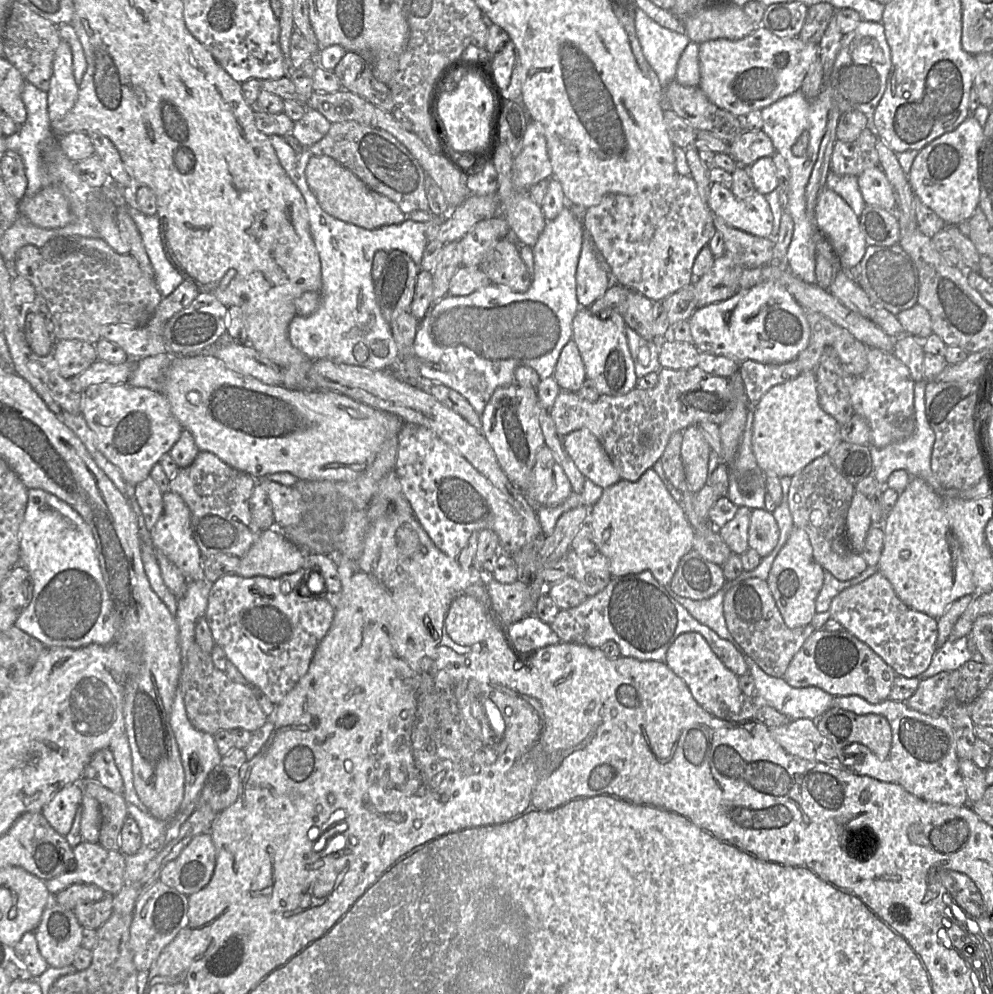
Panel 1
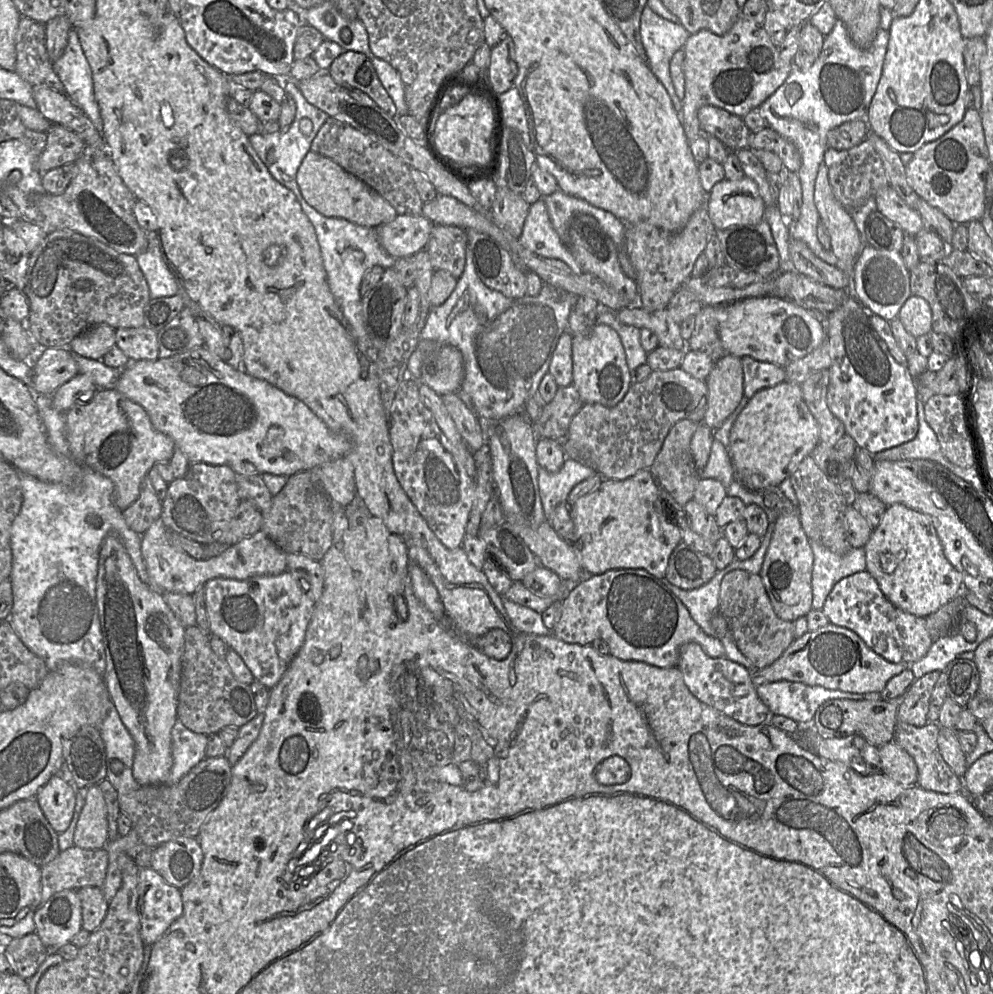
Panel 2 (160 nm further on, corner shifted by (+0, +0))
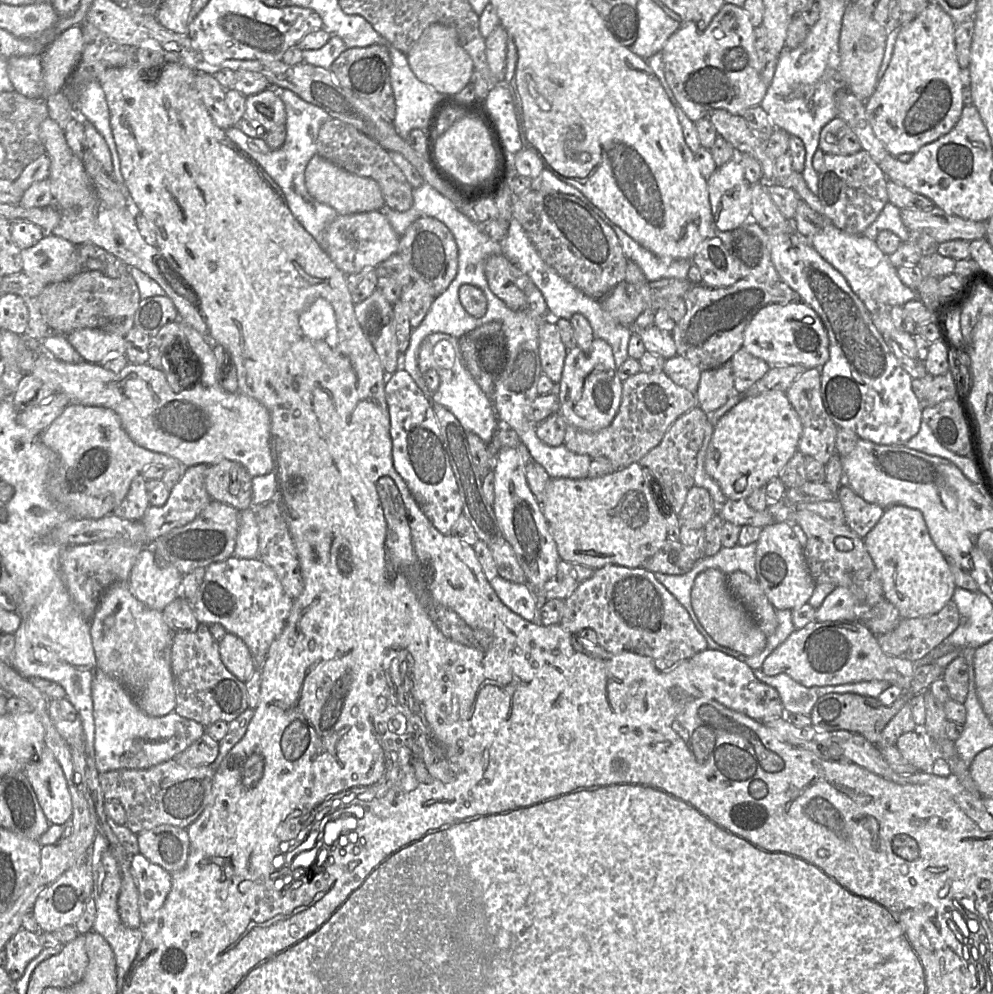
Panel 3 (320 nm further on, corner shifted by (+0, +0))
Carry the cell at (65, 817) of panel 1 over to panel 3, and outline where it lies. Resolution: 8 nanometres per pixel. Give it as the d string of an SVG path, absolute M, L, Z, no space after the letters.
M45 746L39 759L28 764L24 773L49 823L69 825L71 794L63 770L51 750Z

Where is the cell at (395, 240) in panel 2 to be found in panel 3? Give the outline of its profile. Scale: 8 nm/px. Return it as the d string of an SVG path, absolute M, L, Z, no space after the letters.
M381 211L339 215L329 224L322 246L335 265L346 275L364 269L375 269L381 262L396 254L400 236Z

